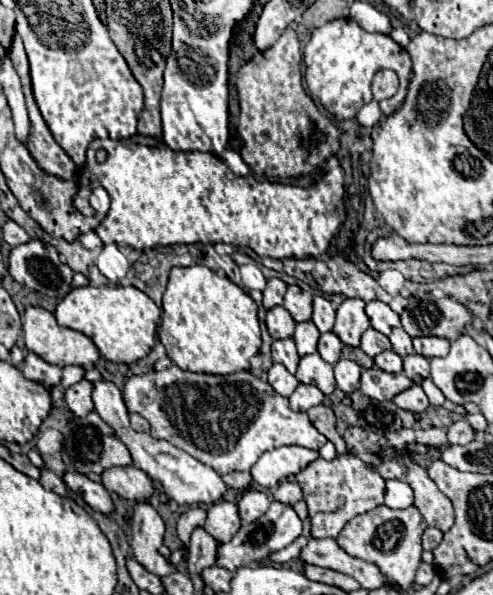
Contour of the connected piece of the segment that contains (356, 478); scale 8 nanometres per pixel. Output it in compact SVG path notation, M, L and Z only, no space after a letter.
M338 455L334 461L316 459L298 473L296 479L298 485L302 485L308 515L312 519L312 537L316 539L336 537L350 519L384 503L384 479L374 465L364 463L356 455Z

